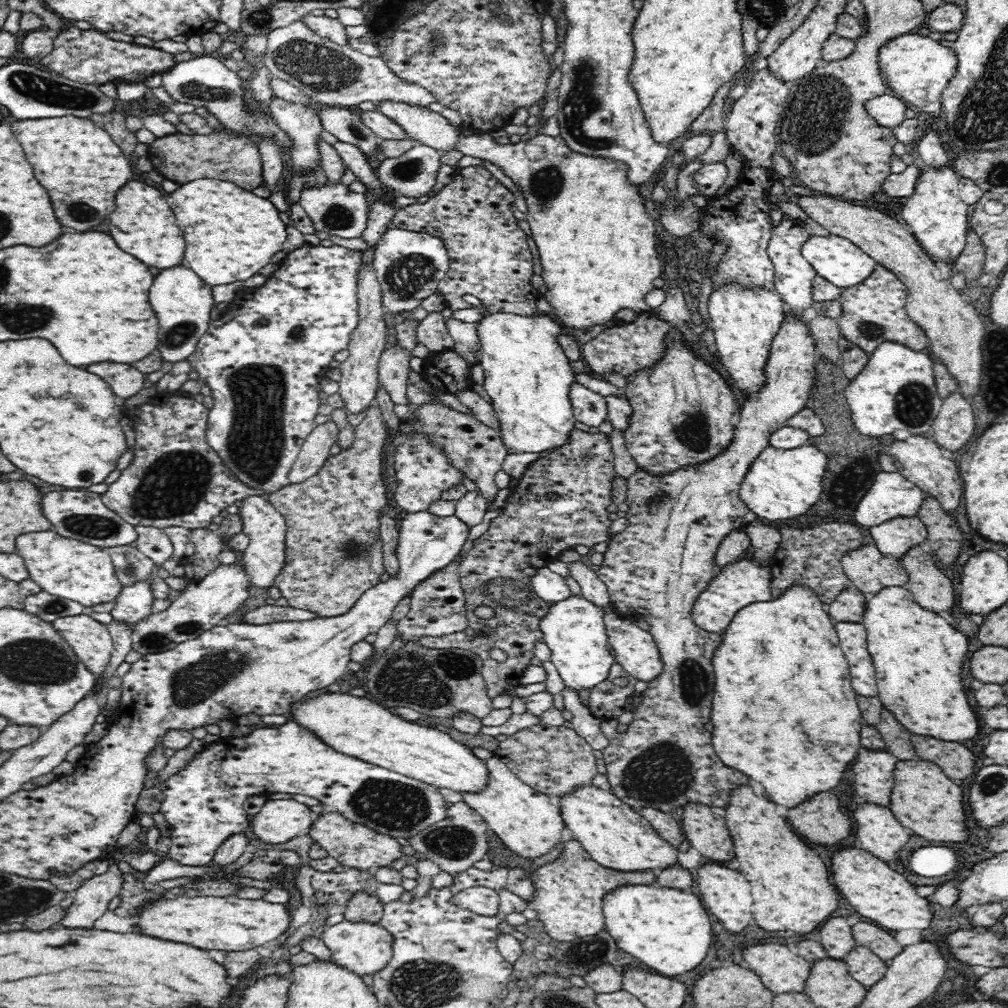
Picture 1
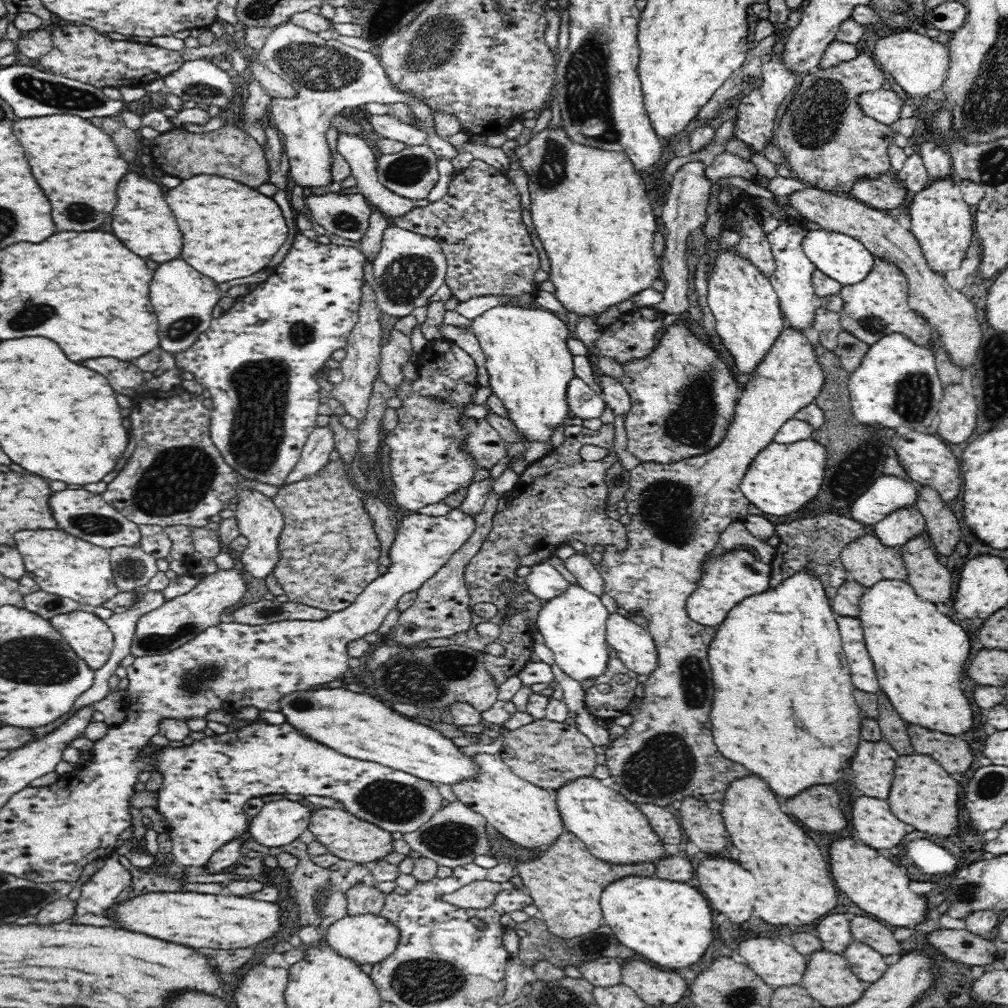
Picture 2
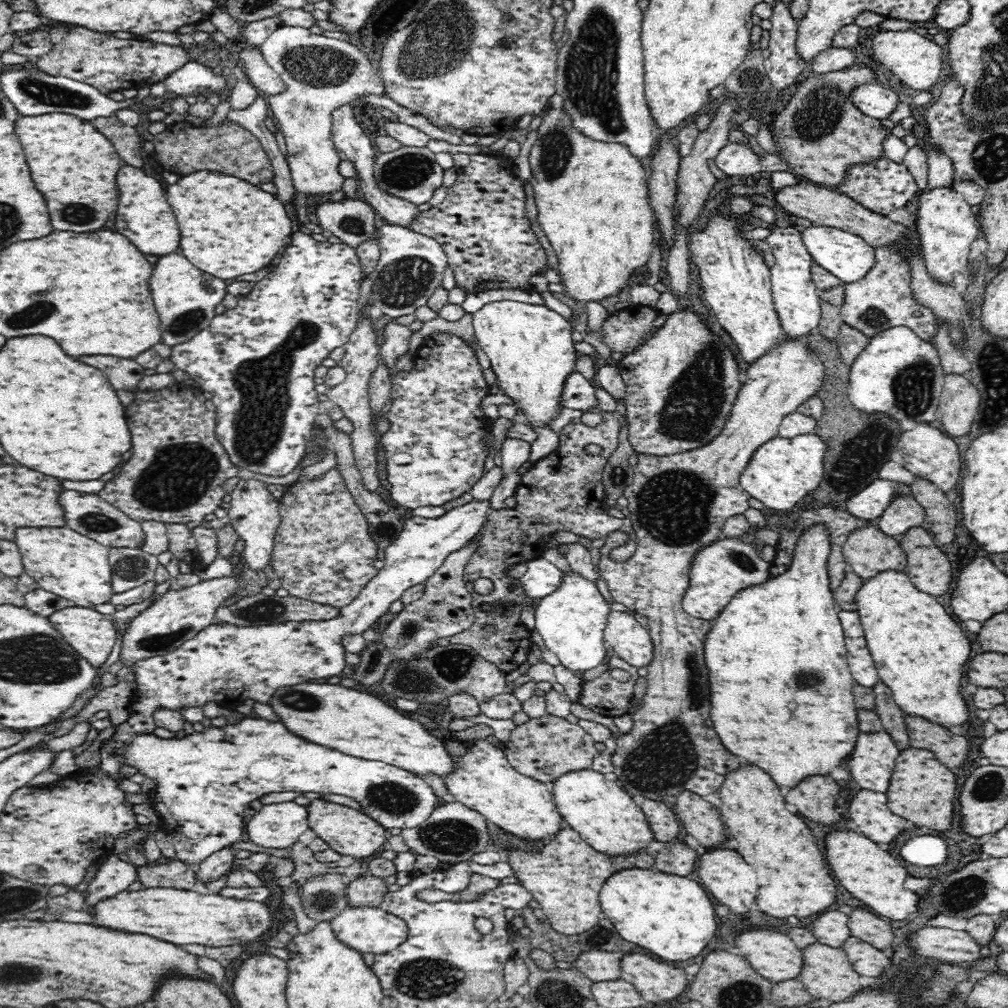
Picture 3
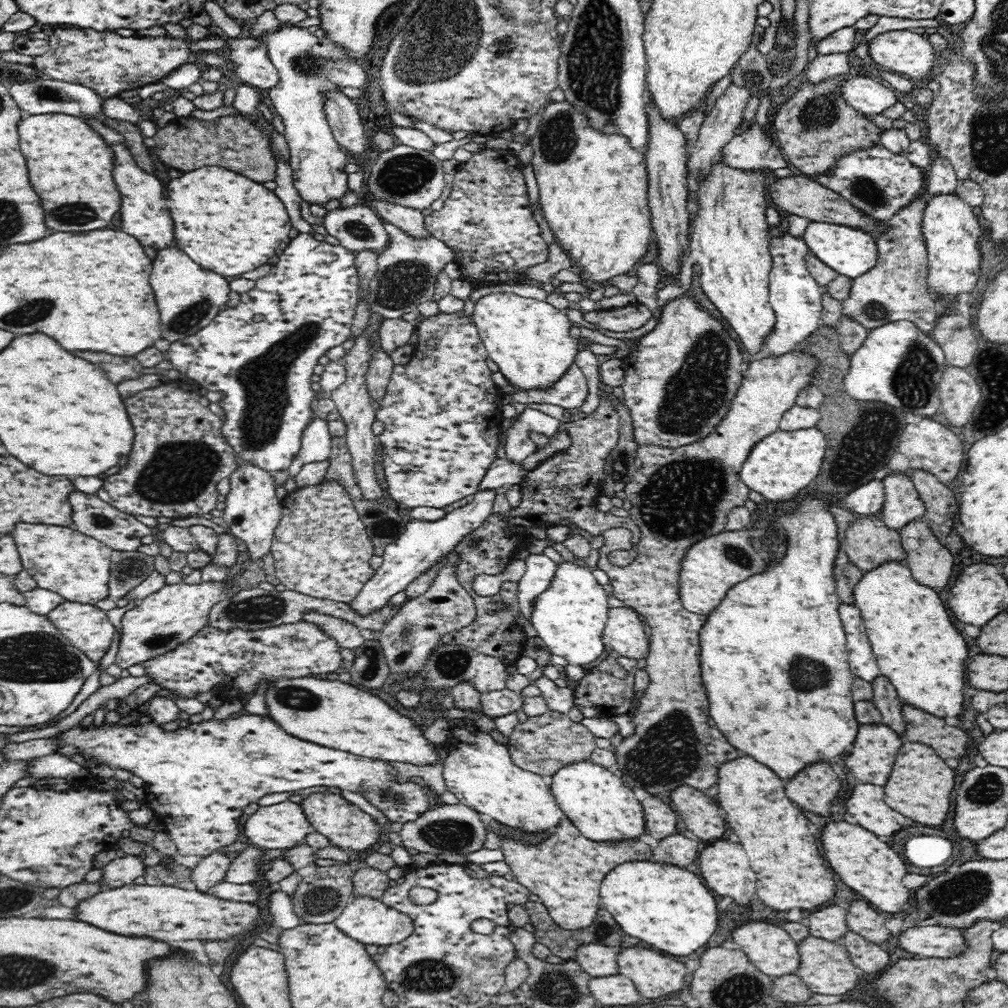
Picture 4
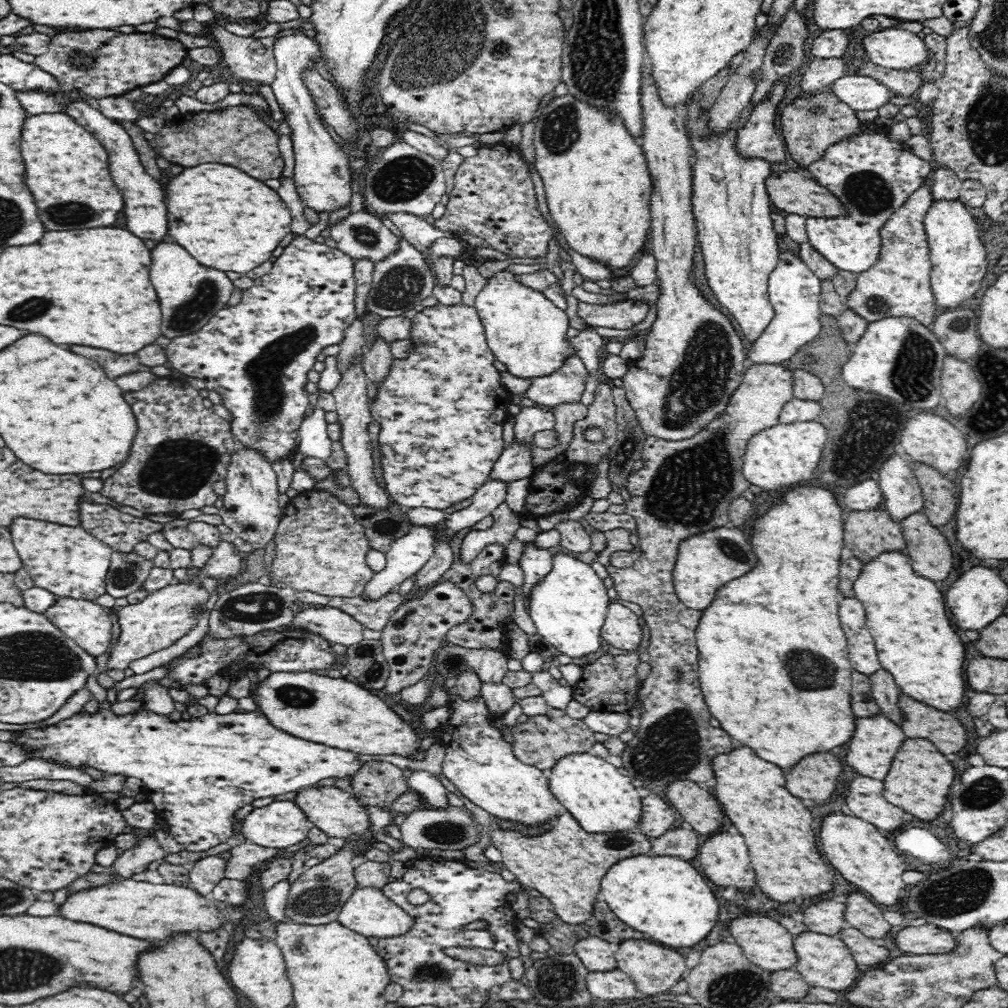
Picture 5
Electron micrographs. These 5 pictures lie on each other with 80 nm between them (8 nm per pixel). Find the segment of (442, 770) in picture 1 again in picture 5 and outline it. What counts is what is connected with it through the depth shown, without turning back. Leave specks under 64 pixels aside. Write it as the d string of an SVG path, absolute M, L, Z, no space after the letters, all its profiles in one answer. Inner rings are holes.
M316 672L271 673L250 695L276 728L303 740L340 748L360 758L396 755L410 759L420 749L414 728L370 690L344 678L319 676Z

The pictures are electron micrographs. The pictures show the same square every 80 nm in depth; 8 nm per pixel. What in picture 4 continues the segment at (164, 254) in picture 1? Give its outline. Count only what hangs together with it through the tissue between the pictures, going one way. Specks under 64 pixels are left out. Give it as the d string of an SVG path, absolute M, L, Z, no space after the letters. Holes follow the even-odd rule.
M98 116L94 118L84 118L90 126L96 128L96 132L100 132L100 136L104 136L104 140L108 140L108 144L114 148L116 152L116 164L114 164L114 180L118 184L118 190L122 194L122 206L120 206L120 220L122 220L122 230L130 236L134 236L142 246L152 246L156 250L164 250L170 248L174 244L174 220L168 212L166 206L166 198L164 198L164 186L160 180L156 180L154 175L148 176L146 171L142 170L136 162L132 160L130 150L124 143L124 137L116 130L108 129L102 125Z

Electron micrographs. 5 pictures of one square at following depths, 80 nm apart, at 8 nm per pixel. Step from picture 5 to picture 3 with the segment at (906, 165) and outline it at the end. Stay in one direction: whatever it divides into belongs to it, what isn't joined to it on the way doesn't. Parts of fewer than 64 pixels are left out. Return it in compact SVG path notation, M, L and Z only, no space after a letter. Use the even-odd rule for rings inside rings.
M886 156L866 165L853 165L847 170L849 172L846 173L842 184L839 184L836 191L852 198L862 207L884 216L890 214L892 210L898 210L898 208L912 207L920 193L918 184L915 183L914 177L908 173L905 164L896 164L896 162L886 158ZM812 224L810 228L801 232L801 237L807 251L811 254L813 263L826 269L827 272L838 277L845 284L860 280L876 264L875 249L861 236L844 232L843 229Z

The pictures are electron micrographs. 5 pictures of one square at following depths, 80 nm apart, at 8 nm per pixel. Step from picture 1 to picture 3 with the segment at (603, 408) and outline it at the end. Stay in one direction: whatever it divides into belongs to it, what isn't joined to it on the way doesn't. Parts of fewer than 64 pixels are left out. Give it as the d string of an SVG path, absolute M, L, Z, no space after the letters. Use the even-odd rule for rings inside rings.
M575 370L564 382L561 407L588 413L598 406L594 391L594 384L590 383L582 373Z

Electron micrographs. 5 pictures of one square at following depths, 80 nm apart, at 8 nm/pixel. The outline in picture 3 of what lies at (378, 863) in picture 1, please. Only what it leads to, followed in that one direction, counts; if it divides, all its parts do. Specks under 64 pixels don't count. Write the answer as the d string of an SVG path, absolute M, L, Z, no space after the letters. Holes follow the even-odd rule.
M318 798L306 806L306 810L308 811L307 823L316 832L316 836L324 840L326 844L329 844L329 848L339 852L342 856L352 856L355 859L374 856L388 842L390 834L387 828L351 807Z

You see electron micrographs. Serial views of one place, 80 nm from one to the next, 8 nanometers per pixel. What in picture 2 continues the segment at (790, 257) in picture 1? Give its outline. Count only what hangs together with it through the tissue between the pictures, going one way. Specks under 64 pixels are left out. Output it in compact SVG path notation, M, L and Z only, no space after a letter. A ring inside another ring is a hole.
M789 221L780 224L774 231L767 234L771 244L776 271L770 277L771 285L774 287L780 301L780 311L786 326L794 329L804 330L813 326L813 320L817 307L814 306L815 288L812 276L817 270L804 254L802 241L807 230L798 221Z

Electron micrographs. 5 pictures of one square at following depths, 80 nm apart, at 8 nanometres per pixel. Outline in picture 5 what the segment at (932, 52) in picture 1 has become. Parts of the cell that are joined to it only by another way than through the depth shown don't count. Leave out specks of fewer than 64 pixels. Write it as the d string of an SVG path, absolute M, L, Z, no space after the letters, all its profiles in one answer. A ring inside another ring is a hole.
M902 28L876 30L863 38L863 44L869 60L884 68L910 70L929 58L923 35Z

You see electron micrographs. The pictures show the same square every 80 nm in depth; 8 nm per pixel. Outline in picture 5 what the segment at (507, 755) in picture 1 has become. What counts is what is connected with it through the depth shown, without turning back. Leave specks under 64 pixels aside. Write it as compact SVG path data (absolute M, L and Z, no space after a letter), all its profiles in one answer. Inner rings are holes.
M556 708L549 709L543 715L528 717L524 723L514 725L511 732L514 737L514 757L540 770L554 768L556 760L565 758L568 754L588 753L595 744L594 732L583 720L572 718L565 711Z

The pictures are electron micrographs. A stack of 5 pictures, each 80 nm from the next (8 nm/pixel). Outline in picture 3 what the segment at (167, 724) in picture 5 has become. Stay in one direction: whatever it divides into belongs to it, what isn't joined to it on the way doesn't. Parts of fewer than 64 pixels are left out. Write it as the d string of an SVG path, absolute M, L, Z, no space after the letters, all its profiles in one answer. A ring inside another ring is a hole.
M244 718L240 724L236 726L224 726L220 727L208 727L201 733L196 733L193 730L189 730L185 737L169 740L160 739L156 737L153 732L138 734L138 736L132 736L132 740L126 745L119 745L115 752L124 756L123 760L128 760L126 764L134 762L138 770L152 778L157 782L155 789L151 792L153 807L156 812L161 816L162 824L161 828L165 830L173 840L173 845L175 848L175 858L187 864L200 864L203 860L206 860L213 852L218 852L223 848L230 847L234 842L239 841L240 836L244 834L244 810L246 810L246 804L252 802L252 800L260 799L265 794L270 794L270 792L321 792L322 794L342 794L342 796L348 796L352 800L356 800L360 804L360 812L364 813L366 816L373 818L378 824L384 826L388 830L391 828L416 828L420 826L424 820L430 816L431 812L438 806L438 795L434 792L434 789L424 782L424 779L418 775L414 775L403 768L398 768L392 766L391 764L386 764L377 760L364 760L354 756L349 756L343 754L342 752L336 751L332 748L326 748L320 744L312 744L300 736L294 736L292 732L288 732L288 728L282 724L282 722L268 722L268 720L256 720L256 718Z

